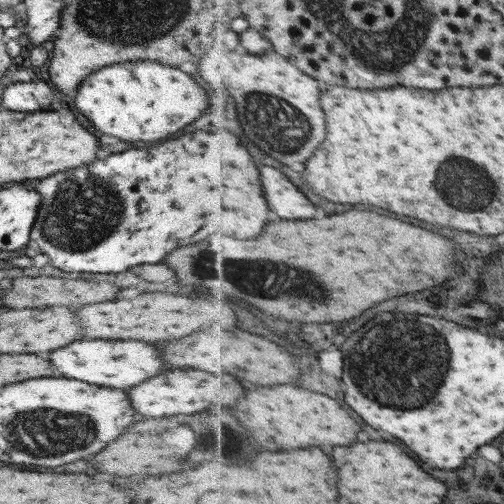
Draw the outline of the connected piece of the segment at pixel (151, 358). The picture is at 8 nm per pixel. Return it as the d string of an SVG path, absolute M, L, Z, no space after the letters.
M81 340L71 342L65 348L57 348L49 352L49 364L55 368L61 378L75 378L95 386L107 388L127 388L135 386L151 376L155 376L161 368L161 360L155 354L153 346L135 342L135 340Z

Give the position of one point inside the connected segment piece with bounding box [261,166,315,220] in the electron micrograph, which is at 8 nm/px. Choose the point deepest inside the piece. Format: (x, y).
(283, 197)

